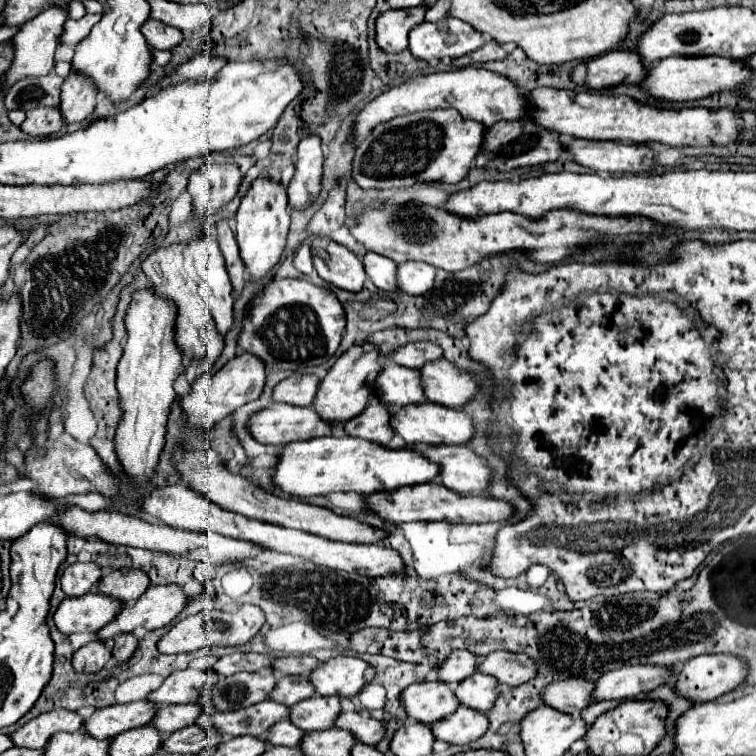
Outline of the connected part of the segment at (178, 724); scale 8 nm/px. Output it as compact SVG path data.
M175 704L175 706L159 706L155 718L151 720L151 726L159 728L159 732L173 734L185 726L191 726L197 722L197 718L203 714L203 706L197 704Z

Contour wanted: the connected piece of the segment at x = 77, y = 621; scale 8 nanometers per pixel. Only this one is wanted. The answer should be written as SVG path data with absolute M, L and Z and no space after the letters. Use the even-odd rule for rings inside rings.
M89 592L79 598L65 598L53 620L57 628L63 634L73 634L73 632L99 632L103 626L111 624L117 614L123 610L121 600L113 600L111 596L99 594L99 592Z

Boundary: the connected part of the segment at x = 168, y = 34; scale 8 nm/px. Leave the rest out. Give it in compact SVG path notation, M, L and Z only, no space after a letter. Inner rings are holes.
M147 20L143 24L143 36L155 50L173 50L177 44L183 42L183 34L177 28L167 24L159 24L159 20Z

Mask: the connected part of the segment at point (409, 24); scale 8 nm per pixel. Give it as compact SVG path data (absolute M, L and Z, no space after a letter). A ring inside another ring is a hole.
M425 6L385 10L377 18L377 44L385 52L403 52L407 48L407 36L415 24L423 22Z

